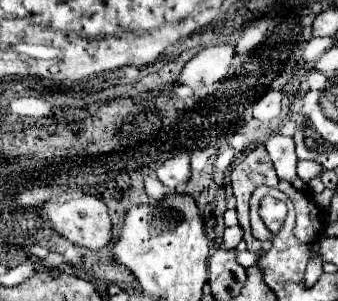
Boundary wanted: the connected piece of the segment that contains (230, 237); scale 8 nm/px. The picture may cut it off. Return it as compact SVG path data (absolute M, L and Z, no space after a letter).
M232 226L232 228L226 228L226 232L224 232L224 246L228 248L228 250L234 250L236 246L238 246L238 242L242 240L242 230L240 230L240 226Z

